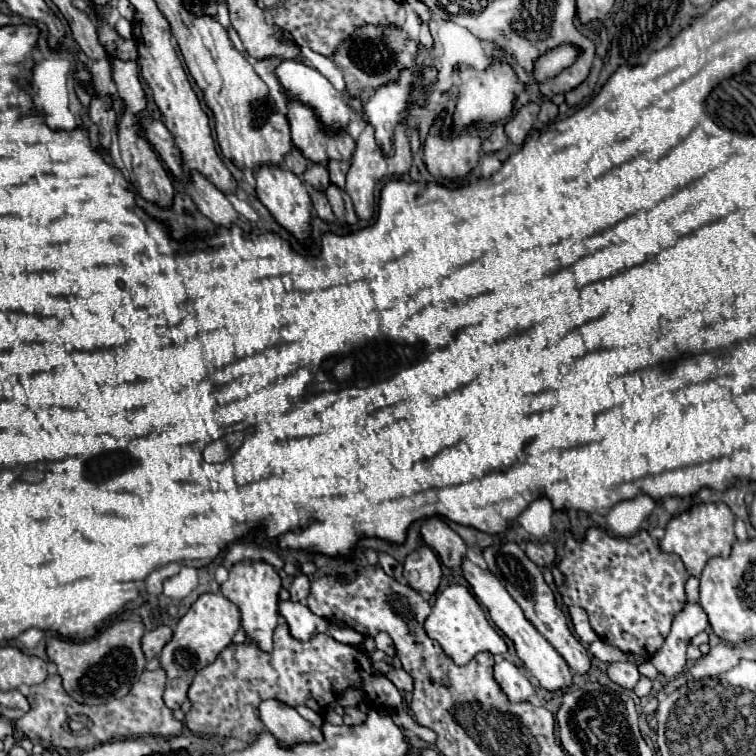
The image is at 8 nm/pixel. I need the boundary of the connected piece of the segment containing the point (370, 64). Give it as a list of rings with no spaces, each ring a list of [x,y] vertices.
[[[361,25],[335,49],[331,61],[341,69],[349,95],[357,99],[365,91],[375,91],[397,81],[403,69],[415,69],[417,53],[419,43],[399,25]]]

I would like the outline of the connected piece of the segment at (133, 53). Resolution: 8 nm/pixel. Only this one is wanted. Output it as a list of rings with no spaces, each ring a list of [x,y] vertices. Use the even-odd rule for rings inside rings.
[[[133,39],[119,45],[119,57],[121,59],[137,59],[137,47],[135,47]]]

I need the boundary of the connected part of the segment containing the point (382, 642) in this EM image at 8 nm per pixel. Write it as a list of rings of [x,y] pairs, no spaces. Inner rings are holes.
[[[379,633],[375,637],[375,643],[377,643],[377,649],[387,653],[389,657],[395,657],[395,645],[393,645],[393,641],[391,641],[391,637],[387,633]]]

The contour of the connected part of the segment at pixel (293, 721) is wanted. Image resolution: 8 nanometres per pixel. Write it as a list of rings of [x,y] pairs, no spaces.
[[[267,699],[259,705],[259,717],[263,725],[285,745],[293,743],[321,743],[323,733],[313,723],[303,719],[295,707],[289,707],[281,701]]]

